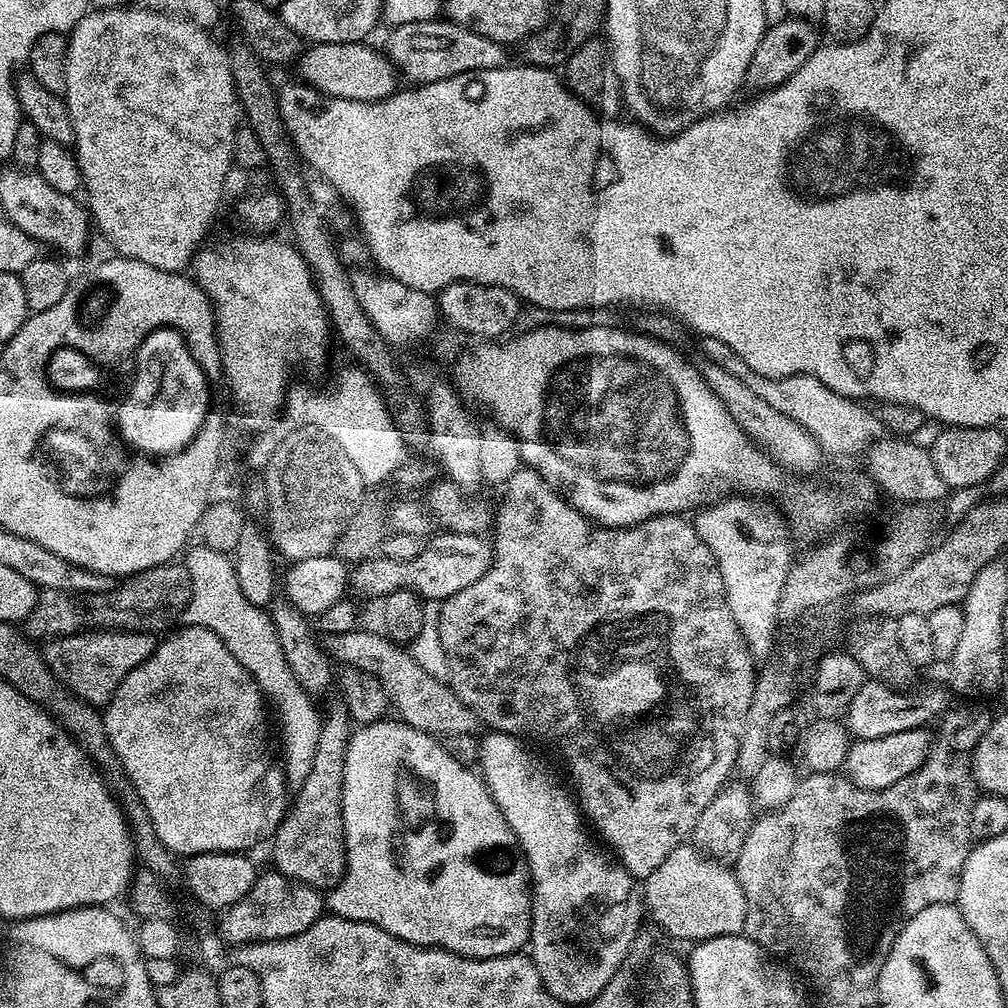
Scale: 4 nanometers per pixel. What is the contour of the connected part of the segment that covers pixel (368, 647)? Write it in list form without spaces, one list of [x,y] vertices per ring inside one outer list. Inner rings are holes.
[[[358,626],[350,634],[324,636],[324,651],[337,665],[374,674],[374,678],[382,682],[382,690],[386,690],[389,705],[395,711],[397,708],[399,719],[414,726],[414,730],[422,730],[437,738],[475,733],[481,727],[479,718],[456,697],[451,686],[438,678],[430,678],[430,674],[414,662],[411,651],[404,649],[403,652],[397,641],[380,632],[367,632],[364,626]]]

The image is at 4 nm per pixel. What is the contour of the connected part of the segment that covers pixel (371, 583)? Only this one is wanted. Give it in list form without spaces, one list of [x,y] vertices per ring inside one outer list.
[[[447,530],[439,534],[433,535],[425,543],[422,554],[410,558],[410,562],[394,562],[394,558],[379,554],[360,561],[348,574],[351,591],[377,598],[389,596],[391,592],[414,592],[425,601],[443,602],[458,594],[458,590],[474,586],[474,582],[478,582],[492,565],[491,543],[480,534],[458,534]]]

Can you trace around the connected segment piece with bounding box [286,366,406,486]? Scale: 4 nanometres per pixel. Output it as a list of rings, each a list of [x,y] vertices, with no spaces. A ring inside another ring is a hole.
[[[363,367],[344,368],[336,376],[332,388],[315,392],[312,388],[289,387],[286,397],[286,413],[293,425],[301,428],[317,428],[322,434],[330,434],[338,446],[358,466],[365,485],[380,486],[383,480],[393,479],[398,466],[406,459],[406,445],[396,421],[375,380]]]

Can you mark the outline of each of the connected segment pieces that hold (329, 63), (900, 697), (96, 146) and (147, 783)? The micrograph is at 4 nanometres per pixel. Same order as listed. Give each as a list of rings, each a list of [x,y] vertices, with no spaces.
[[[326,42],[309,43],[298,61],[303,83],[334,98],[350,98],[356,102],[385,100],[398,91],[396,67],[383,51],[371,48],[371,43]]]
[[[869,679],[860,687],[858,694],[854,694],[854,702],[850,702],[848,707],[846,727],[849,733],[858,740],[886,738],[886,734],[902,734],[902,730],[923,728],[929,723],[927,720],[935,721],[943,717],[950,704],[947,691],[944,693],[940,688],[920,688],[917,692],[912,691],[891,688],[888,684]]]
[[[143,6],[137,8],[100,8],[89,10],[85,12],[82,19],[79,20],[72,27],[72,31],[67,33],[66,39],[68,42],[68,53],[66,54],[66,90],[62,93],[64,101],[68,103],[70,110],[70,118],[74,126],[74,134],[72,140],[74,147],[74,155],[76,157],[76,165],[80,168],[80,178],[82,181],[83,191],[88,191],[88,200],[86,199],[86,208],[90,213],[91,219],[100,227],[100,232],[106,239],[112,243],[112,252],[118,256],[125,256],[126,258],[134,258],[138,262],[146,262],[146,266],[154,266],[154,270],[166,270],[167,272],[183,273],[185,269],[192,263],[193,256],[196,255],[197,248],[205,243],[206,237],[209,235],[208,226],[211,224],[212,219],[216,216],[216,211],[220,208],[220,199],[224,196],[224,183],[228,180],[228,171],[234,168],[232,147],[235,146],[235,134],[238,129],[238,101],[236,98],[236,87],[234,86],[234,78],[230,74],[230,62],[228,61],[228,53],[223,43],[219,44],[218,41],[212,37],[213,33],[207,28],[200,28],[193,20],[186,20],[183,16],[170,16],[167,12],[155,12]]]
[[[185,625],[181,629],[177,634],[167,635],[165,641],[164,639],[159,641],[150,658],[134,666],[134,670],[130,670],[130,674],[122,678],[122,686],[118,686],[114,698],[103,709],[106,734],[110,738],[110,746],[114,746],[114,754],[118,754],[122,762],[122,770],[126,770],[129,782],[134,786],[134,790],[138,790],[138,798],[142,798],[146,810],[150,810],[150,822],[154,822],[158,838],[162,838],[162,842],[171,852],[180,858],[197,856],[203,852],[244,854],[249,851],[247,848],[252,848],[263,840],[265,843],[276,833],[276,827],[283,822],[290,807],[290,793],[288,782],[284,778],[284,769],[278,763],[277,757],[275,760],[271,750],[268,749],[268,724],[264,721],[266,697],[256,685],[254,677],[240,665],[213,631],[192,625]]]

